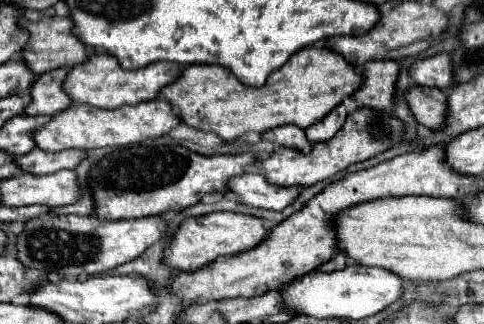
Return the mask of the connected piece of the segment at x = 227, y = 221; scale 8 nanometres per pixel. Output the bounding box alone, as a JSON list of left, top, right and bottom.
[161,212,267,272]

